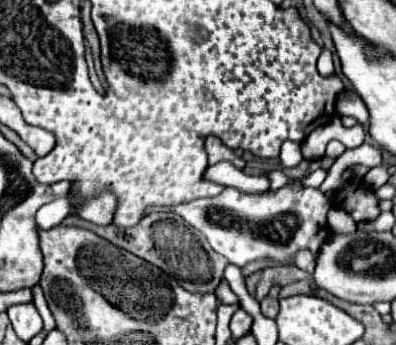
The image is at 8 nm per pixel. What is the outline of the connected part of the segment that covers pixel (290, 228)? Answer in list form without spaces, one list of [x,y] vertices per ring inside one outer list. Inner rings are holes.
[[[299,180],[277,192],[243,194],[235,188],[225,188],[213,198],[197,198],[187,204],[175,204],[169,212],[181,216],[189,226],[199,230],[211,244],[211,248],[223,254],[231,264],[243,268],[257,258],[271,258],[287,262],[295,252],[309,248],[319,252],[327,240],[327,212],[331,202],[315,188],[301,188]]]

